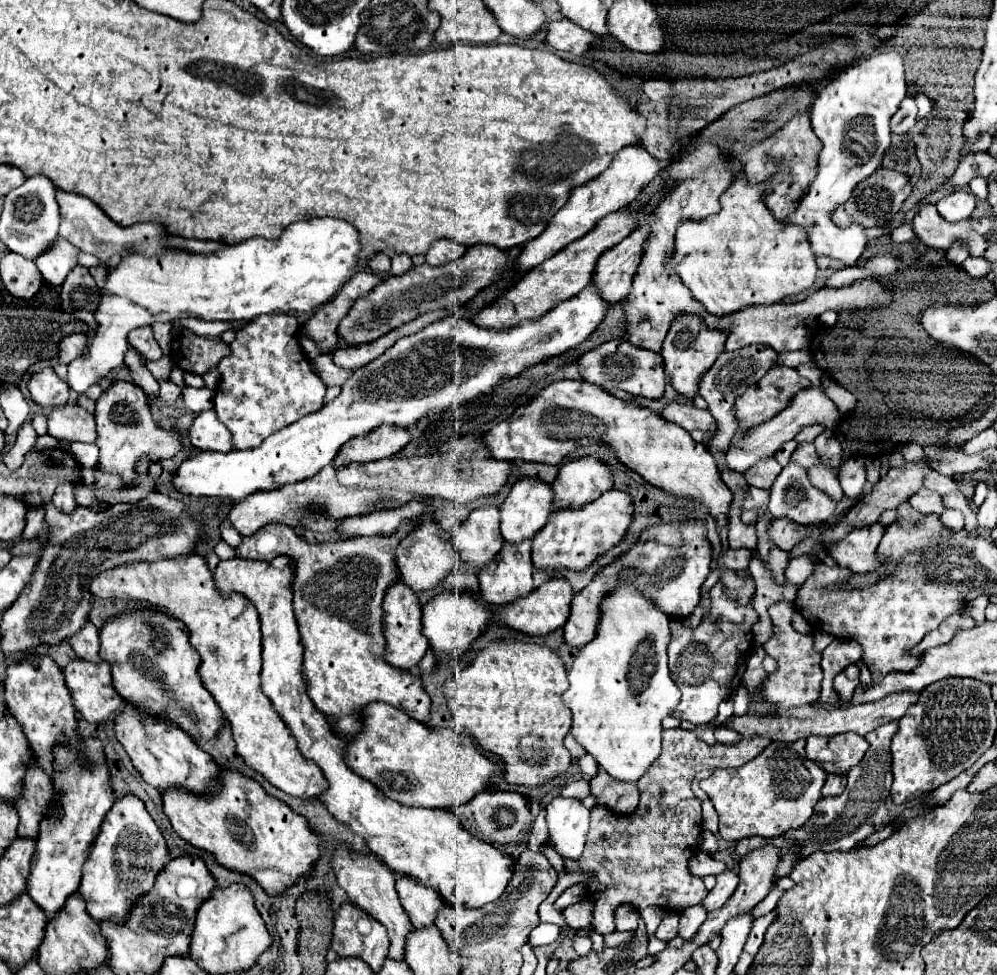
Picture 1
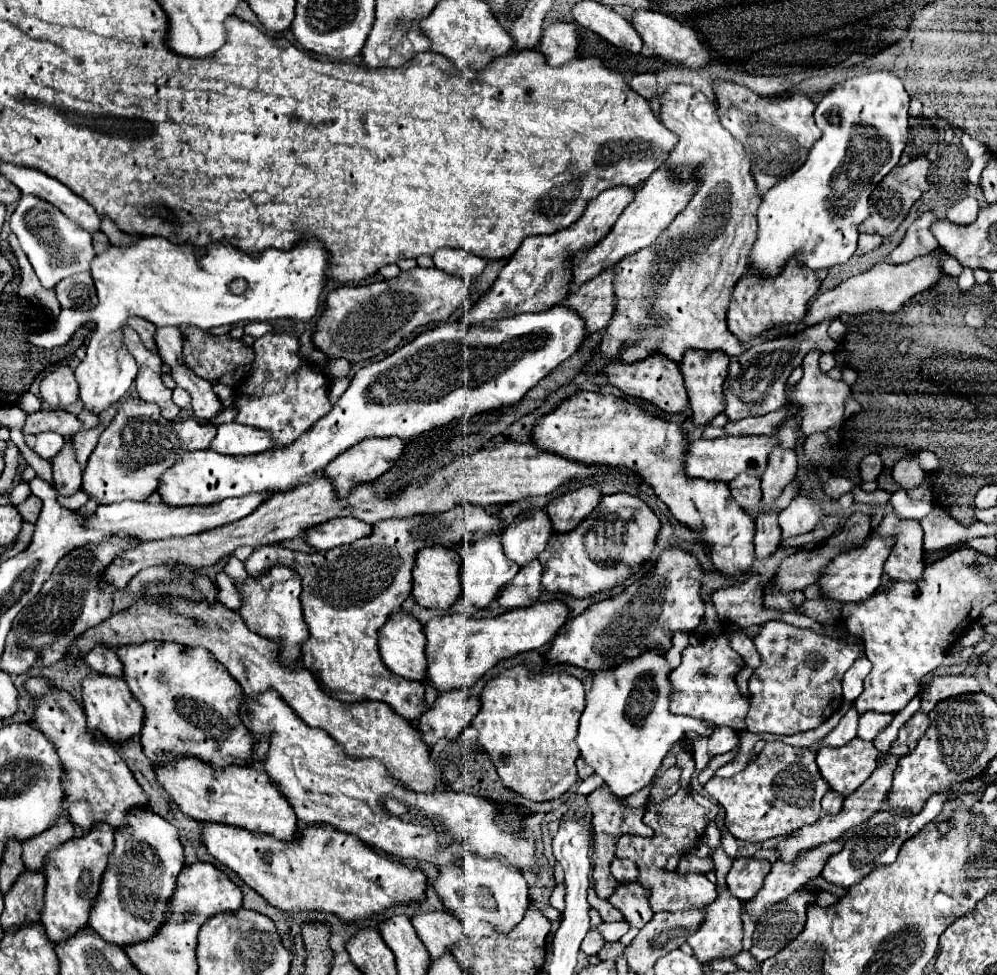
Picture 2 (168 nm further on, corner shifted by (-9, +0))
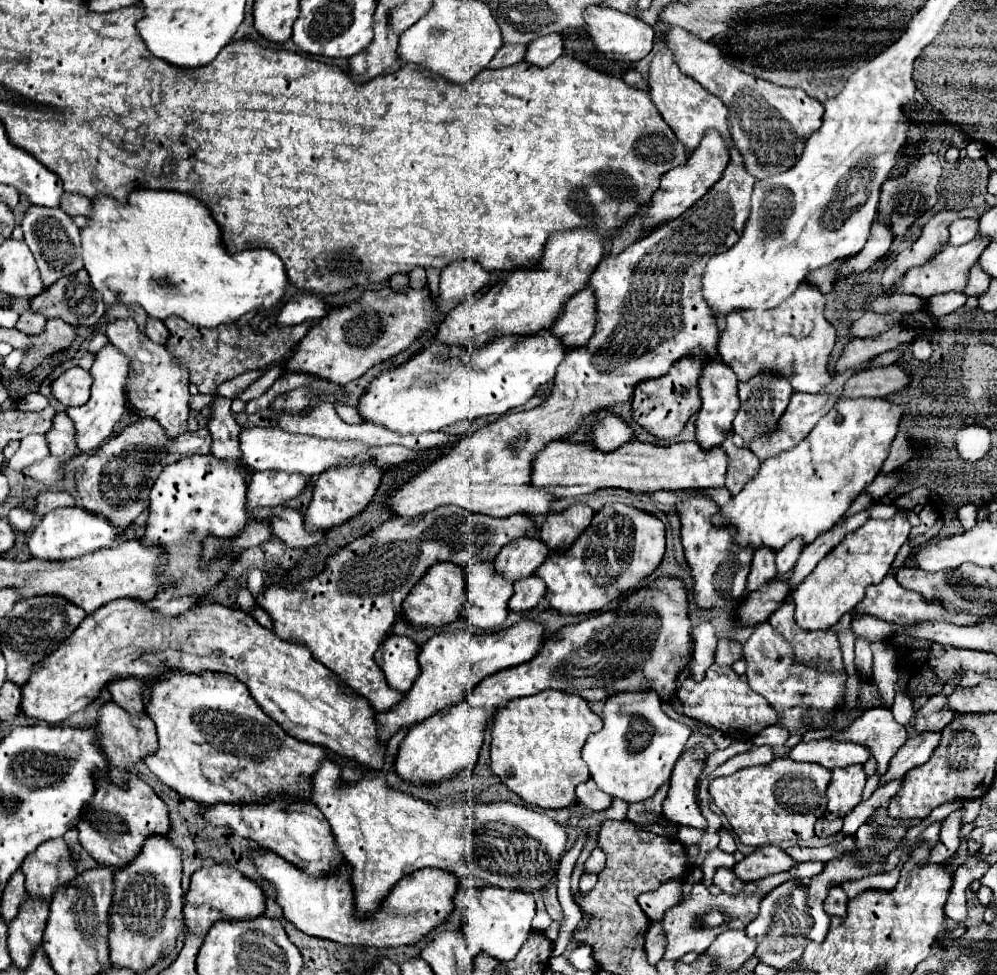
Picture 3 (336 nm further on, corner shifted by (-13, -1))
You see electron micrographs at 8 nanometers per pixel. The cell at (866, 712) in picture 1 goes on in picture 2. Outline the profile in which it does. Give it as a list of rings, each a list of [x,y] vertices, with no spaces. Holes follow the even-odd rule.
[[[946,675],[946,677],[934,677],[928,689],[920,689],[920,709],[924,713],[930,713],[934,705],[942,699],[960,695],[960,693],[976,693],[980,691],[980,685],[976,677],[972,675]]]

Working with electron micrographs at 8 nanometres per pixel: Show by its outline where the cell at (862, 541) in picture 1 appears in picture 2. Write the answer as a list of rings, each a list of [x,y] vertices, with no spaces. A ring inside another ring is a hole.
[[[890,511],[870,537],[894,537],[884,573],[898,581],[918,581],[922,577],[922,527],[916,519],[902,519]]]

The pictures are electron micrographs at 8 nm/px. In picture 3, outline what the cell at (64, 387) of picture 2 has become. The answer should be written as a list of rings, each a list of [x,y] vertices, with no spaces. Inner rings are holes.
[[[72,366],[52,382],[52,396],[66,408],[80,406],[88,402],[90,386],[92,386],[90,372],[82,370],[80,366]]]

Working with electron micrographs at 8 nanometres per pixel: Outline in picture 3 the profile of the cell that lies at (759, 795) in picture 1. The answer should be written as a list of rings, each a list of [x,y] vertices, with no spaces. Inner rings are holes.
[[[778,758],[770,764],[742,768],[730,776],[712,780],[710,796],[742,844],[766,846],[784,840],[812,838],[814,824],[826,810],[828,784],[830,770],[822,768],[820,764]]]

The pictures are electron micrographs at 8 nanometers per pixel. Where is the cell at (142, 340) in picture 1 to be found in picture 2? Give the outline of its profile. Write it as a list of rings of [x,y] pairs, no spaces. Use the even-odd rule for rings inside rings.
[[[132,317],[128,319],[128,325],[140,335],[142,343],[146,345],[146,349],[150,349],[152,353],[158,353],[158,345],[154,345],[154,333],[156,333],[156,327],[146,321],[146,319],[140,319],[140,317]]]

